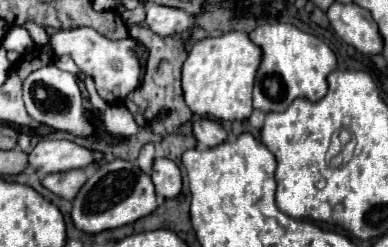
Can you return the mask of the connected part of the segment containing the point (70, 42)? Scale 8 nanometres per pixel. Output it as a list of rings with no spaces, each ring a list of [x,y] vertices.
[[[70,28],[58,30],[50,36],[50,46],[58,54],[68,54],[76,66],[94,78],[98,94],[108,102],[116,104],[122,102],[138,84],[140,84],[140,62],[136,56],[136,42],[132,38],[126,40],[108,40],[98,34],[94,28]]]

